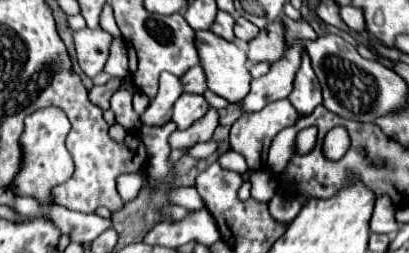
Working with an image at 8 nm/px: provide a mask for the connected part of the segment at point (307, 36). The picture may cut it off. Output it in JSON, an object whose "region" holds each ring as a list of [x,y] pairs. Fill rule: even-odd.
{"region":[[[283,16],[283,22],[285,22],[285,28],[287,28],[287,44],[291,44],[293,38],[299,38],[299,40],[315,40],[317,38],[315,30],[305,20],[295,22],[295,20]]]}

